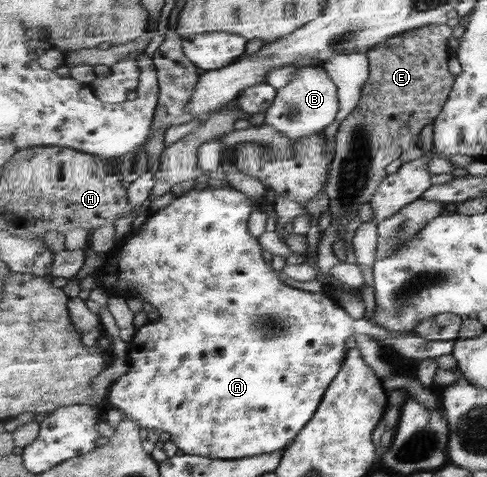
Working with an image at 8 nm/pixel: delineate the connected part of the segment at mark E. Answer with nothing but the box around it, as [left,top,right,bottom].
[325,25,456,262]

